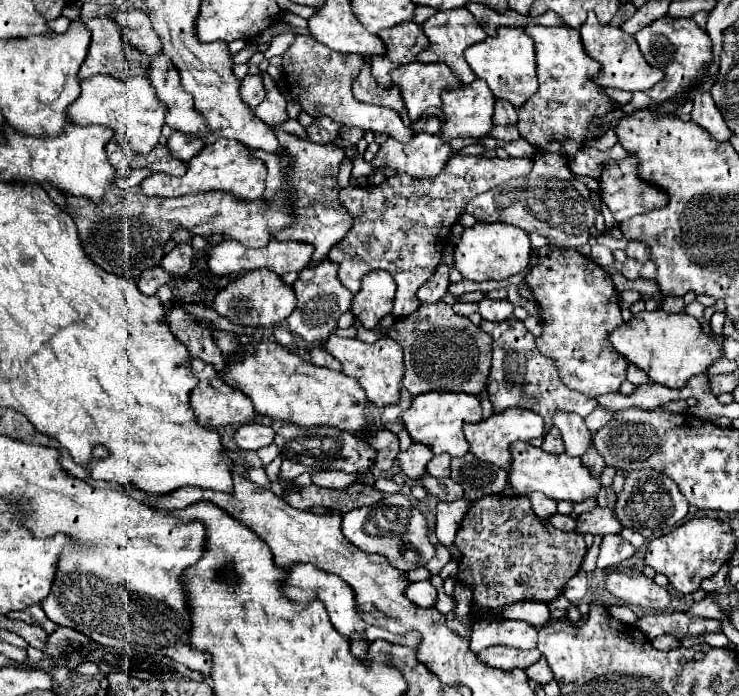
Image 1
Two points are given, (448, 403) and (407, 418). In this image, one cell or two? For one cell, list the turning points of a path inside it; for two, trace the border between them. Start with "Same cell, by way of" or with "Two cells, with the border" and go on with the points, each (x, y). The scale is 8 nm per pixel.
Same cell, by way of (434, 405)

